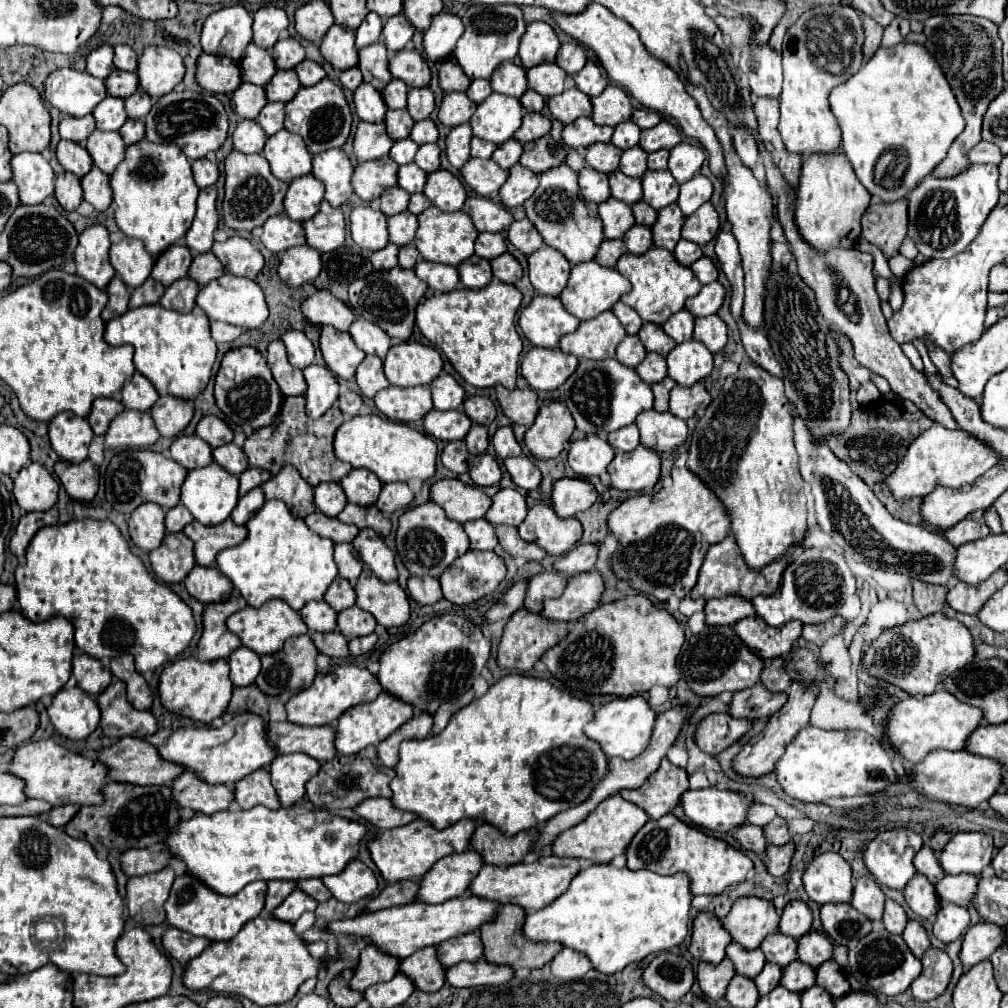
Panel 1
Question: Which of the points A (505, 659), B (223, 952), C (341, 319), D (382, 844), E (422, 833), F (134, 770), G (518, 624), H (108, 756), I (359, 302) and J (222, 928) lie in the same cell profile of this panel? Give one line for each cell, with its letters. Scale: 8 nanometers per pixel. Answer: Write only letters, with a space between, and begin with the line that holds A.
A G
B
C
D E
F H
I
J

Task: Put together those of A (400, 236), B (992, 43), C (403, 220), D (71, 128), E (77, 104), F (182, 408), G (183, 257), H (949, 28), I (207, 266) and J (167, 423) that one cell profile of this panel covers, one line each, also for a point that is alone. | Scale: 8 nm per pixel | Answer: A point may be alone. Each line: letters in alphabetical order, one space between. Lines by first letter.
A C
B H
D
E
F J
G
I

